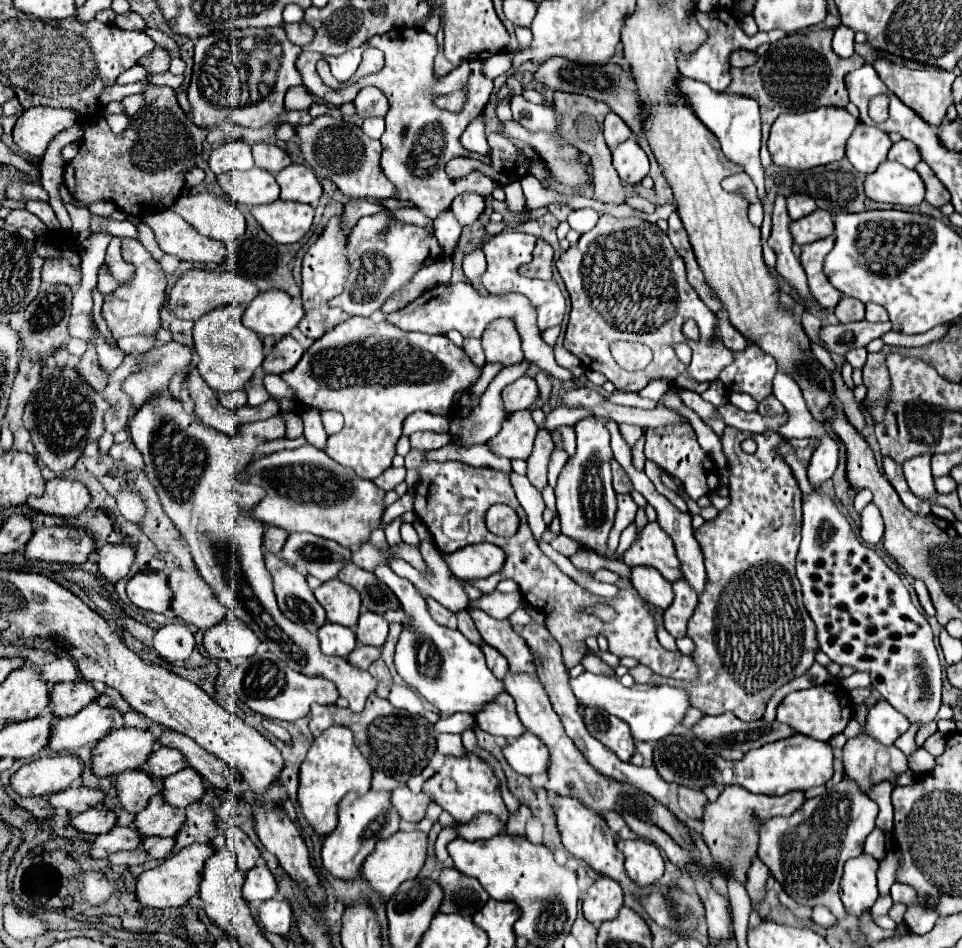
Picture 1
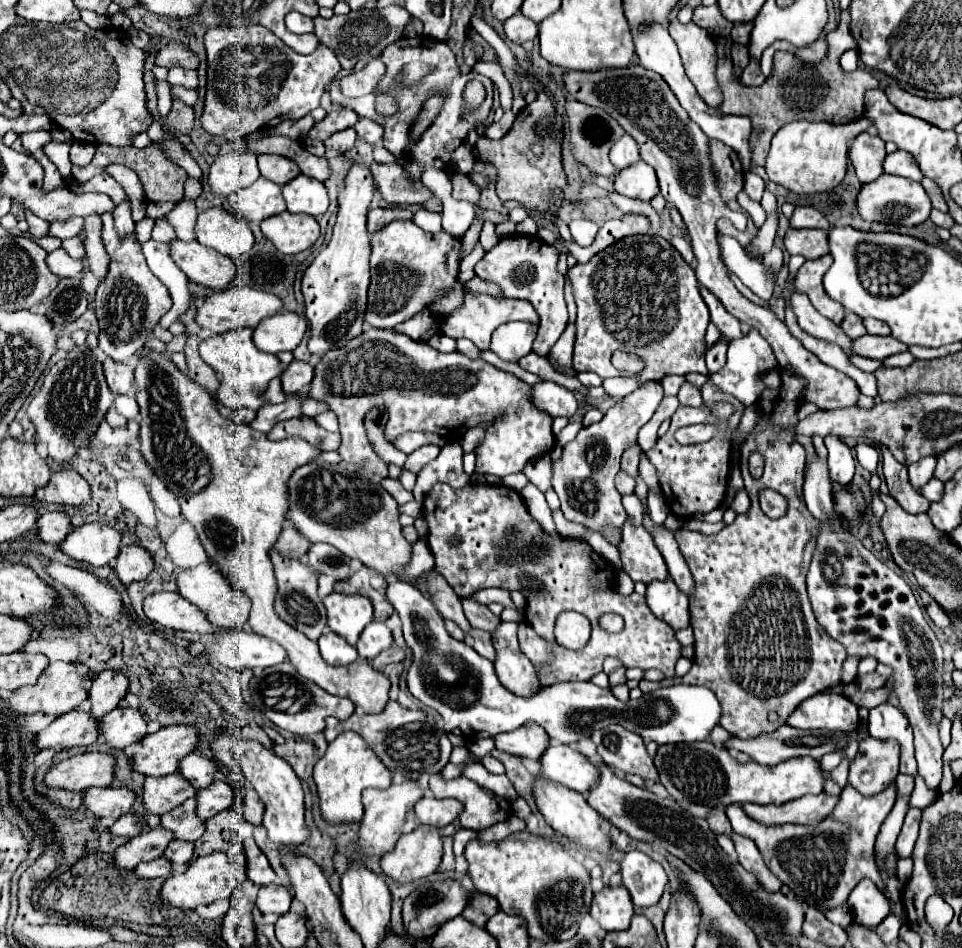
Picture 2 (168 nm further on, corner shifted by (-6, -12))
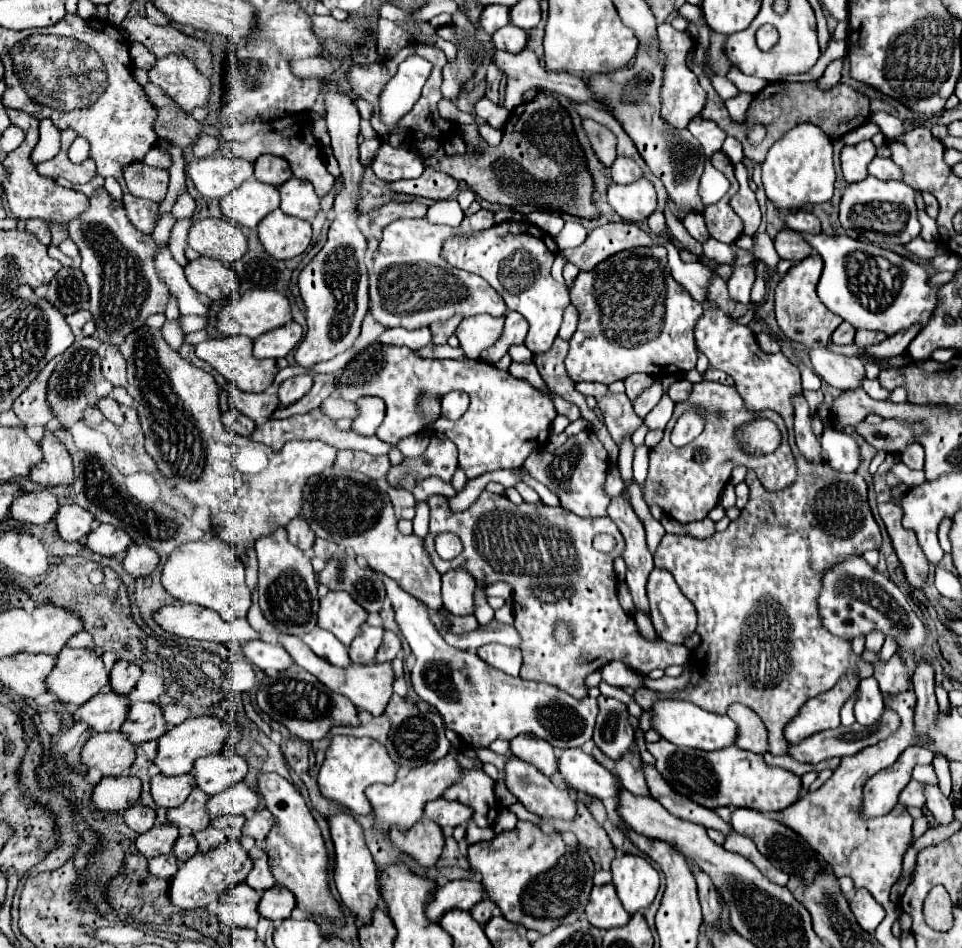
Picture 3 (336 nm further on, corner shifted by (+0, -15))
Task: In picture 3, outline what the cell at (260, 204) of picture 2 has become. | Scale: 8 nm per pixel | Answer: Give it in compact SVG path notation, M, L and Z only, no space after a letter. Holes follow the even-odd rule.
M255 177L243 181L237 189L229 191L221 199L223 213L243 227L255 229L257 223L279 207L279 191L273 185L265 185Z

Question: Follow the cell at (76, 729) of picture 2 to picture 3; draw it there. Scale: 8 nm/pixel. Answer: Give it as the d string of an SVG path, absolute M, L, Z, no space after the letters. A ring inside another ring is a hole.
M101 691L89 703L81 705L73 717L75 721L83 721L89 725L93 733L103 731L119 731L129 711L129 699L115 691Z

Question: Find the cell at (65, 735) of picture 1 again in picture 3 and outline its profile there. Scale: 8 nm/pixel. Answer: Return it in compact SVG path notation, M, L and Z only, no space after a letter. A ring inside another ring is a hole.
M143 701L131 703L129 715L121 727L121 731L125 731L125 735L129 735L129 741L133 741L135 745L159 739L167 729L169 727L163 719L161 707L157 703L143 703Z

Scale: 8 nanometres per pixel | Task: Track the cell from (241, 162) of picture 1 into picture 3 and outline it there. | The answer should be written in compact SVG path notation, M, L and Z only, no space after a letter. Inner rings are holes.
M203 157L197 161L191 161L187 167L187 175L195 183L197 191L207 199L223 199L231 189L239 187L245 179L253 177L253 163L239 159L239 157Z

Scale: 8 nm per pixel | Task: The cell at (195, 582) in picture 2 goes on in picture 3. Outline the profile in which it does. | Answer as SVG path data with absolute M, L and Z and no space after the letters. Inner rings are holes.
M219 537L187 541L167 559L161 575L163 587L179 601L201 605L221 613L225 621L245 617L251 607L251 591L245 583L245 567L233 545Z

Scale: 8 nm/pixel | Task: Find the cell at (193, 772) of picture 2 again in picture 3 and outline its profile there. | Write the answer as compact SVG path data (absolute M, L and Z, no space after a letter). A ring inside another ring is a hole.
M233 753L233 755L209 755L195 761L193 775L197 779L197 787L209 795L225 791L229 785L243 781L247 775L249 765L245 763L245 757Z

